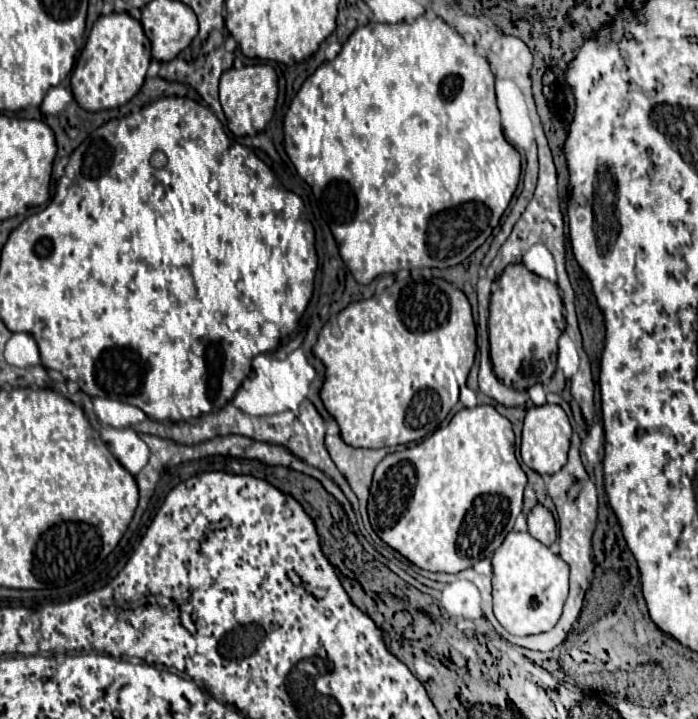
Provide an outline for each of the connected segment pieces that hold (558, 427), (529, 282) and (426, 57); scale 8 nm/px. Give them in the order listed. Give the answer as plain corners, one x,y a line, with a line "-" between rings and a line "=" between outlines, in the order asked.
541,405
531,407
525,415
523,425
523,445
521,445
521,459
523,463
537,471
539,475
553,475
567,463
567,451
571,441
571,423
565,411
559,405
=
521,263
505,267
489,305
489,343
495,375
517,391
537,383
547,385
557,369
557,339
563,329
565,317
559,287
531,273
=
419,17
415,23
367,23
351,33
347,43
343,45
341,53
333,59
323,63
299,89
293,97
289,111
284,118
284,147
293,161
297,173
309,187
313,195
319,199
323,209
329,213
329,227
335,235
339,245
339,253
351,275
357,283
367,285
377,275
383,273
397,273
399,269
417,269
417,267
453,267
465,261
497,227
503,211
509,207
509,201
517,189
519,173
521,173
521,159
515,147
511,147
501,131
499,123
499,109
495,103
495,77
489,69
485,57
481,57
473,45
467,45
463,37
449,27
443,19
435,17

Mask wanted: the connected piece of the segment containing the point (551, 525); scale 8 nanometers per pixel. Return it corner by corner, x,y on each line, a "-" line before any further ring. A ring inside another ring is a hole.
537,503
529,517
527,517
527,523
529,523
529,533
541,541
543,545
551,545
555,539
557,539
557,525
555,525
555,519
551,515
551,511
547,507
543,507
541,503

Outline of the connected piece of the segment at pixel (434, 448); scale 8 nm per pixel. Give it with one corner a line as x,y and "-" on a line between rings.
491,405
461,409
449,425
440,427
415,447
387,455
375,469
369,521
375,533
405,559
427,571
459,573
477,561
491,557
503,543
505,535
523,507
527,475
515,457
515,435
507,417
499,415

